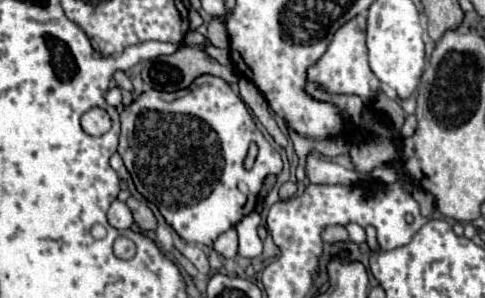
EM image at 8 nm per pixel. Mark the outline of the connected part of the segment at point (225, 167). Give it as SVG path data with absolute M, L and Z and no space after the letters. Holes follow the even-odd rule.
M200 75L192 81L190 87L168 93L168 91L144 91L136 101L132 101L124 113L120 113L122 133L120 133L120 147L118 153L124 159L128 173L136 189L142 197L158 207L166 223L190 243L202 243L212 247L220 233L234 227L244 215L252 213L258 201L258 193L266 175L278 175L282 171L280 153L264 139L260 129L256 127L248 107L244 101L230 89L230 85L214 75ZM200 121L210 125L210 129L200 129ZM250 141L260 145L258 157L254 167L248 171L244 169L244 159L248 153Z

